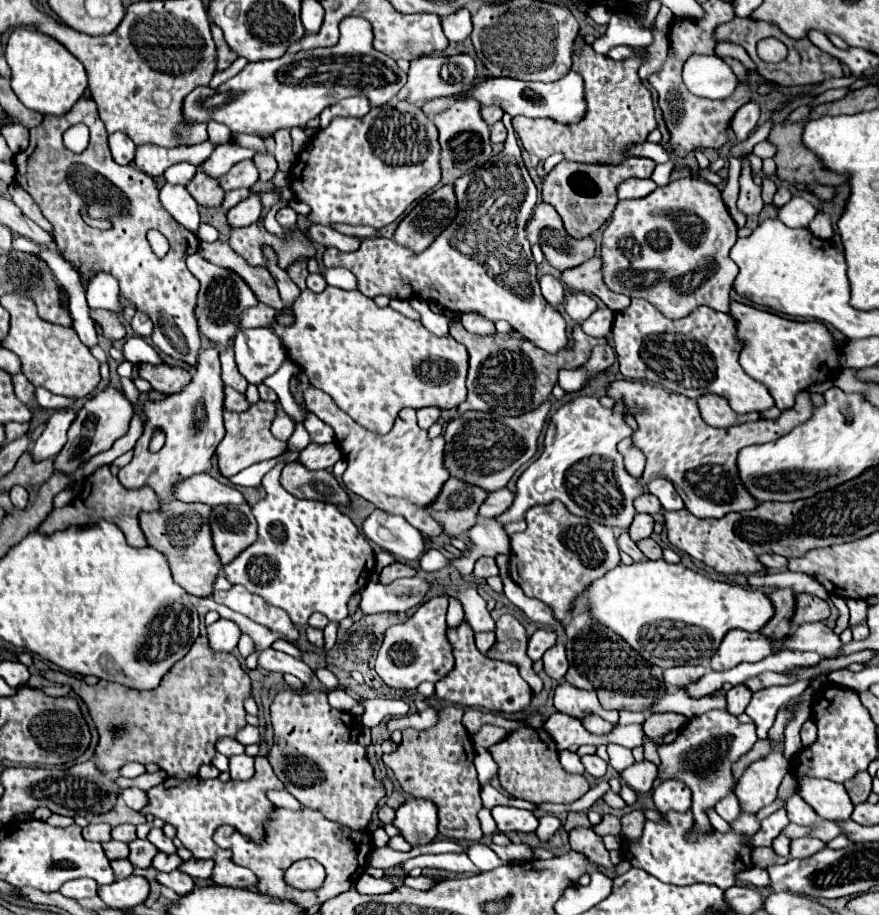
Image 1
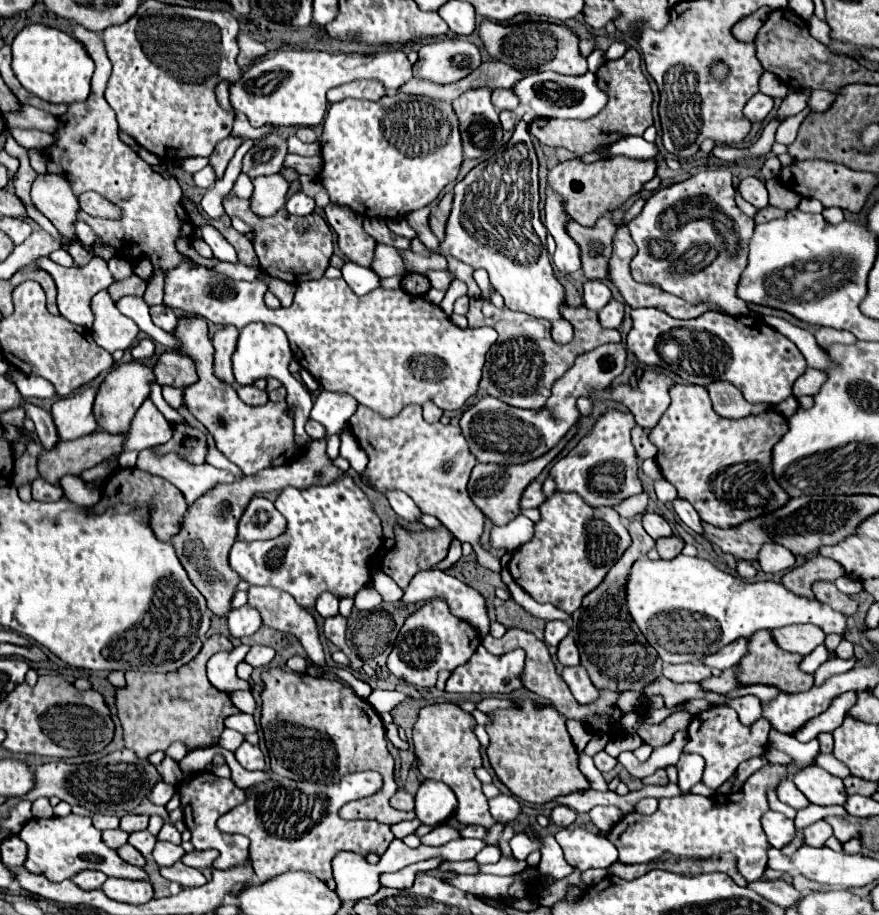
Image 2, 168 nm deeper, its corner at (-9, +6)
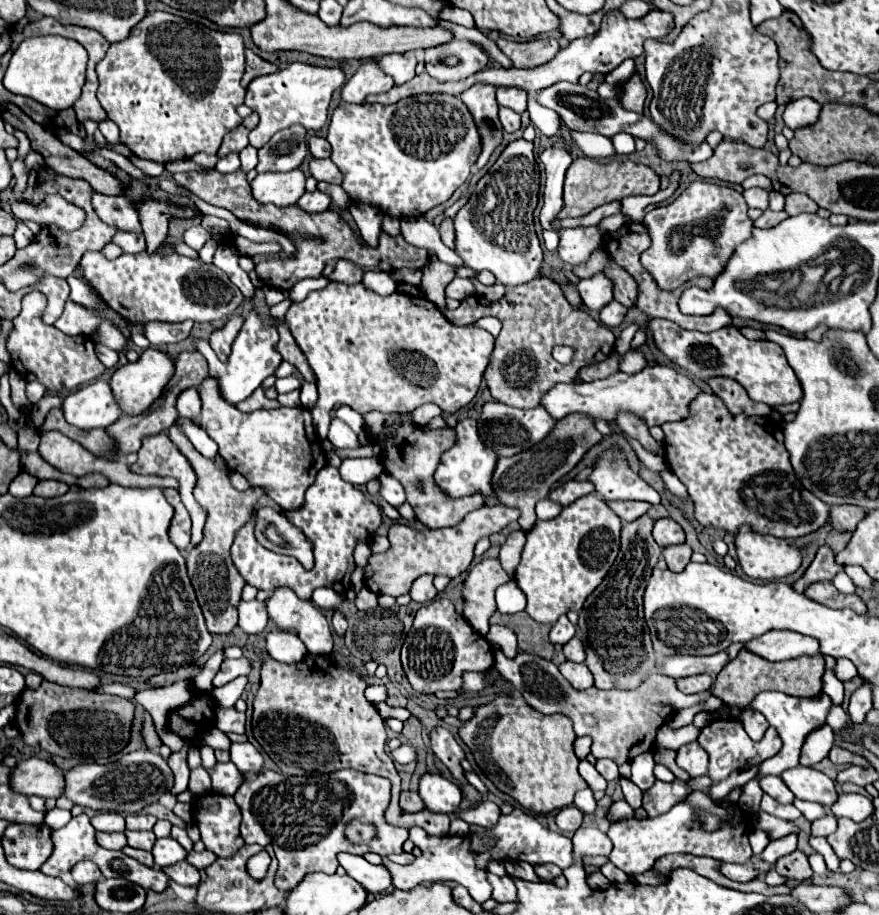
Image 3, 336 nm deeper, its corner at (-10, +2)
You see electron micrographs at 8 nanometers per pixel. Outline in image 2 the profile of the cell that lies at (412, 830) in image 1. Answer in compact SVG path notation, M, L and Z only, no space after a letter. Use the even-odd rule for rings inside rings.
M423 780L415 796L415 812L423 824L443 824L457 808L453 790L439 780Z

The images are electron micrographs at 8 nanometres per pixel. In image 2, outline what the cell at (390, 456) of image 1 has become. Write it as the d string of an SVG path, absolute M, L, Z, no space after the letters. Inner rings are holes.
M409 404L399 412L399 416L393 418L383 418L371 408L359 406L355 416L349 420L349 428L369 456L367 476L363 478L365 484L373 484L381 494L391 488L407 492L423 514L435 516L453 532L457 540L469 542L475 548L481 566L496 573L501 572L499 558L487 552L479 542L487 516L479 510L479 506L475 506L467 490L467 482L477 460L471 456L459 426L443 426L441 422L429 424L421 416L421 406ZM447 462L453 464L451 472L443 470L443 464Z

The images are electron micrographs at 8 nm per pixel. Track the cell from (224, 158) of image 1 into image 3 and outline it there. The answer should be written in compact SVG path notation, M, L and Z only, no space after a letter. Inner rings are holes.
M246 146L246 148L240 152L240 162L242 162L242 166L240 166L240 170L242 170L242 172L252 170L252 168L258 164L256 148L254 148L254 146Z

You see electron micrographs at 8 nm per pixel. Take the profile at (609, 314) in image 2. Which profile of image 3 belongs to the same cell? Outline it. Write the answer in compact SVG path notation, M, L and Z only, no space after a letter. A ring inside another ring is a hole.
M612 300L610 304L606 304L606 306L600 310L600 320L602 320L602 324L608 326L608 328L620 326L622 320L624 320L624 316L626 316L626 308L624 308L620 302L616 302L616 300Z

